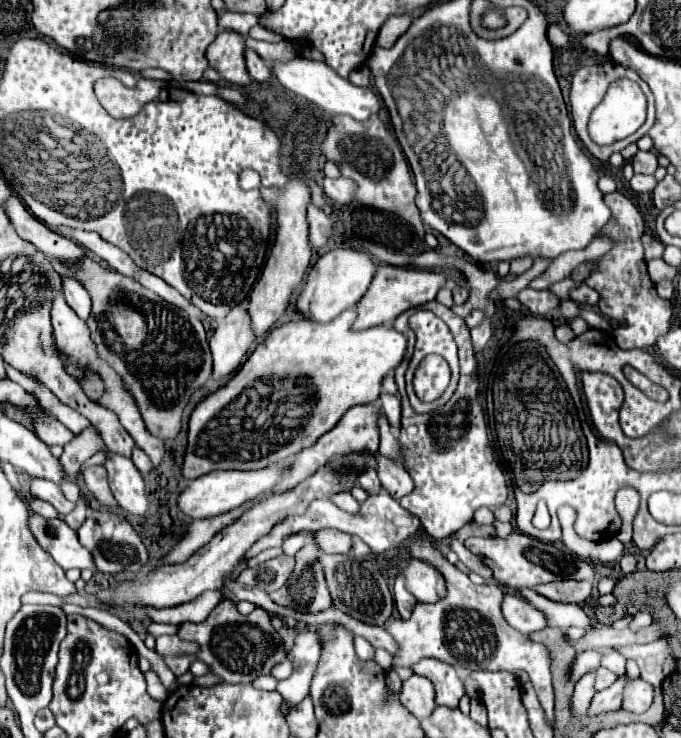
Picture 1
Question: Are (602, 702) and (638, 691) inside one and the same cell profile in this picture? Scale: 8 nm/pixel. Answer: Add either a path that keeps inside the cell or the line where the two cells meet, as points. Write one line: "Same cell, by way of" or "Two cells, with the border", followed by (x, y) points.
Two cells, with the border (622, 707), (623, 695), (626, 686), (631, 681), (636, 681), (639, 679)

